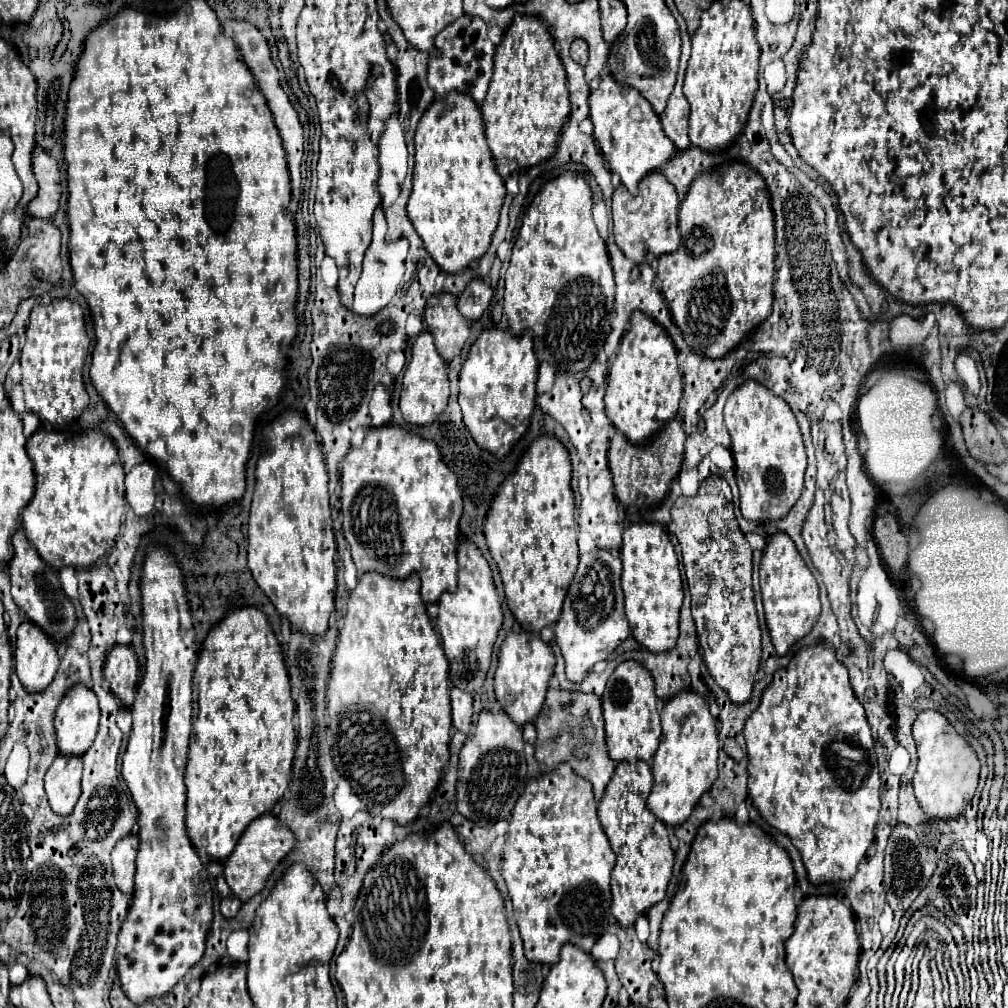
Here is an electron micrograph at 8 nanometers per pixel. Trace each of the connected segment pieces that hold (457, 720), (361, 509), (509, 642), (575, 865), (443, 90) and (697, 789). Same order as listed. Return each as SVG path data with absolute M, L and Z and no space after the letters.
M453 688L451 706L453 706L453 726L459 732L469 734L471 732L471 722L473 722L473 710L471 710L473 698L467 692Z
M395 426L371 428L361 448L351 448L341 474L341 516L343 534L351 548L357 574L379 572L389 578L407 578L417 572L421 578L421 598L427 604L439 602L443 592L457 590L457 544L463 498L453 470L441 460L437 444Z
M511 632L499 652L499 666L495 672L495 694L503 712L519 726L525 726L537 718L545 702L545 692L549 690L549 680L553 676L555 656L551 648L539 638L539 634Z
M569 764L533 778L517 800L509 818L507 842L503 852L503 878L513 900L515 918L525 944L525 956L535 964L555 964L563 944L573 944L583 952L591 952L593 944L609 926L611 890L609 878L615 868L615 852L599 824L597 800L591 784L577 776Z
M461 16L443 28L441 34L435 38L435 48L429 52L429 66L427 66L427 80L429 86L435 90L437 98L445 98L449 92L465 92L477 104L485 100L489 80L493 74L493 56L495 46L487 36L487 24L475 16Z
M685 690L665 702L661 710L661 726L663 734L651 762L655 784L647 798L647 806L663 824L675 828L689 818L699 804L699 798L711 790L717 780L717 722L709 714L707 702L697 692Z

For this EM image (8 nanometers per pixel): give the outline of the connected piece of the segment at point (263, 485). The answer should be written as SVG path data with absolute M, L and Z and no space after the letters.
M289 412L289 418L277 418L273 424L269 424L263 430L263 436L265 436L265 442L267 442L269 450L263 452L259 462L257 462L257 484L255 484L251 516L249 516L249 558L247 558L247 566L249 566L257 586L271 598L277 612L287 618L291 630L297 630L297 632L307 634L307 636L323 636L329 630L329 620L331 620L331 614L335 610L335 586L337 586L337 582L335 582L335 570L337 570L335 568L335 554L337 554L337 546L335 546L335 536L333 536L333 520L331 520L329 494L327 494L327 470L325 470L325 462L323 462L321 444L317 442L317 434L311 428L311 424L297 412Z

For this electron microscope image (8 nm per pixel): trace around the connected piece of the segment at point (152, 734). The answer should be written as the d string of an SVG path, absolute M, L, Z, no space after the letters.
M153 546L147 552L143 566L143 642L147 650L147 664L143 680L137 688L133 710L133 730L123 754L123 780L129 786L133 802L139 812L139 852L137 852L137 872L135 872L135 892L133 902L121 924L117 936L117 972L119 982L127 998L135 1004L143 1004L161 998L173 990L173 986L201 960L205 952L207 932L213 920L213 890L209 886L209 876L195 852L185 826L185 764L193 724L193 696L191 678L197 662L195 630L191 622L189 604L183 588L183 574L175 564L175 558L165 546Z

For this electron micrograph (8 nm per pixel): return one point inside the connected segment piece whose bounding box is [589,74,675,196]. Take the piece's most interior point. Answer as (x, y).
(629, 133)

